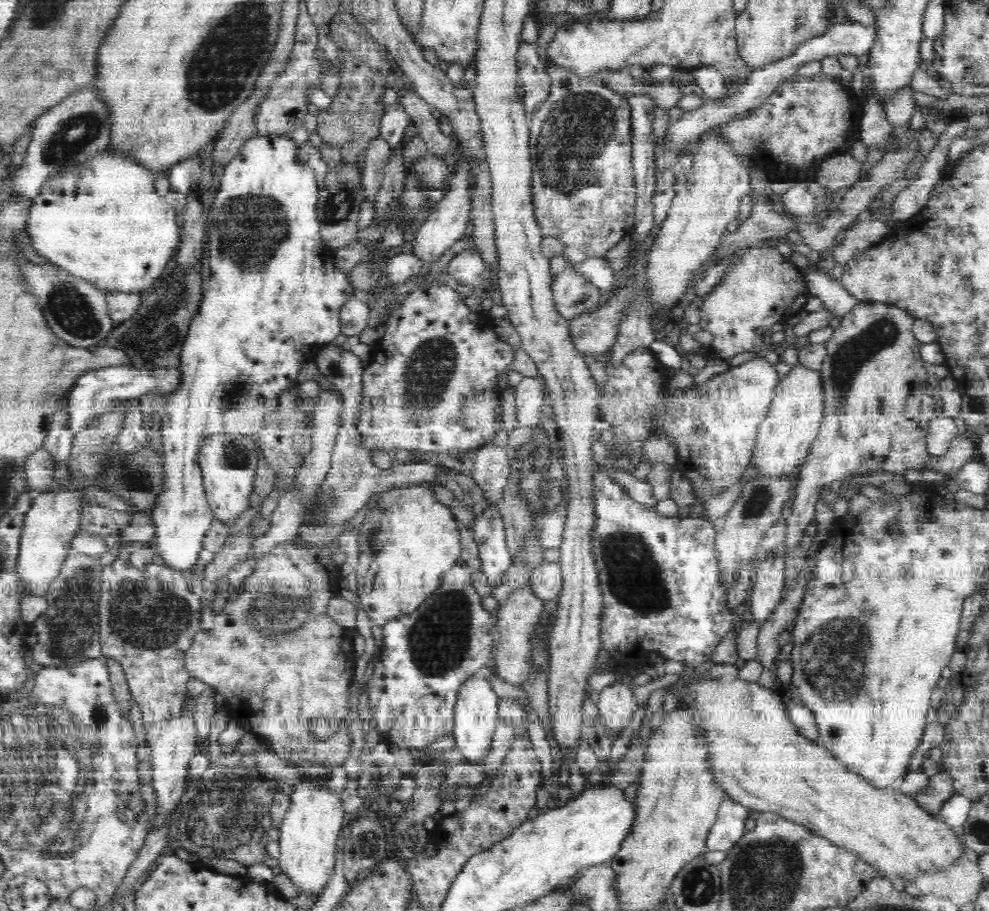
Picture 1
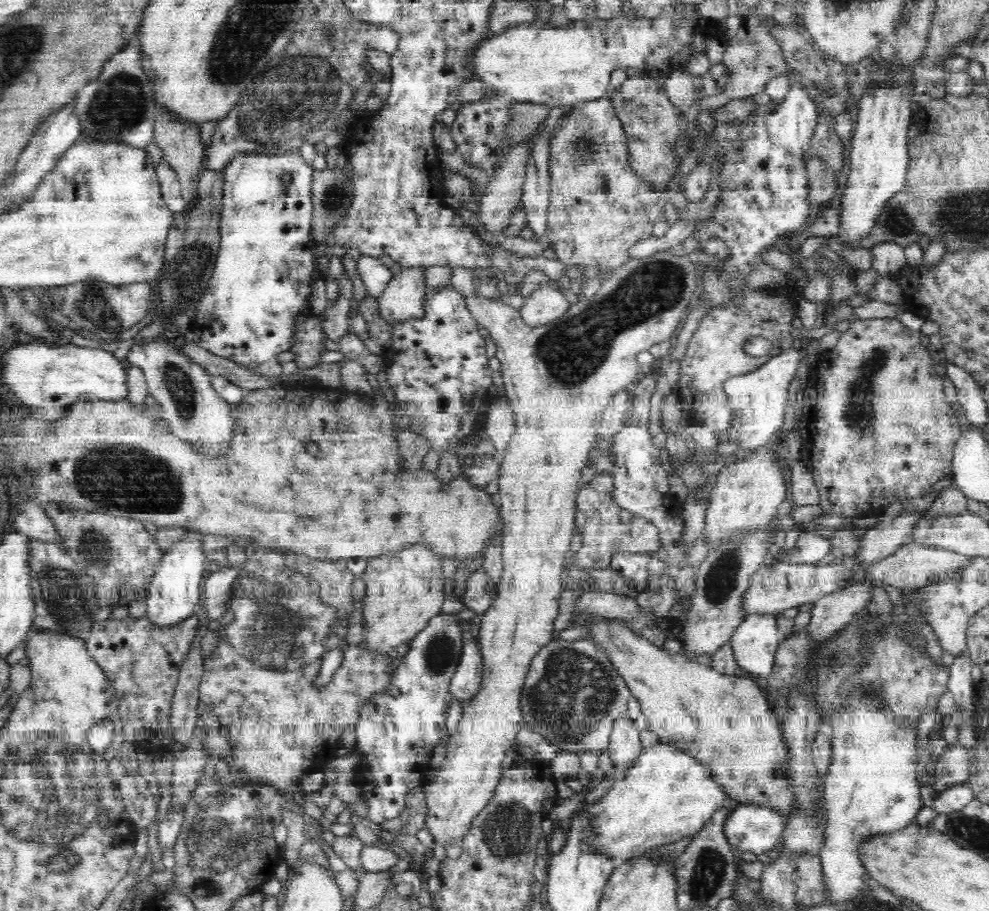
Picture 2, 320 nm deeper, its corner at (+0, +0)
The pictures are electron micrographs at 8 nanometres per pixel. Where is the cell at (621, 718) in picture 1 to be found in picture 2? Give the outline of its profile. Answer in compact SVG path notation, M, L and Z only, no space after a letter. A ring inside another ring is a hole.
M628 716L616 718L612 724L612 734L608 744L609 757L617 772L621 775L635 764L642 752L640 730Z

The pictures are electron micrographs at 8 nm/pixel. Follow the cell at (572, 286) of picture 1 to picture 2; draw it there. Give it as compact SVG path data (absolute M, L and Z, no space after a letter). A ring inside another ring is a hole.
M555 284L541 285L541 288L524 300L519 311L526 324L534 327L548 324L560 318L570 308L571 305L560 288Z

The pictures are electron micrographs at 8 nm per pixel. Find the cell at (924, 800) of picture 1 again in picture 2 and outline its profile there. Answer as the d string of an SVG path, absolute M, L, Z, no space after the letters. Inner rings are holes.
M959 742L948 745L937 759L931 777L933 789L937 794L968 780L970 766L967 764L966 748Z

